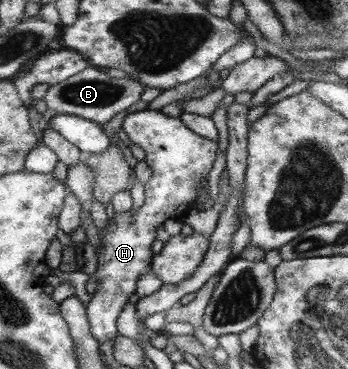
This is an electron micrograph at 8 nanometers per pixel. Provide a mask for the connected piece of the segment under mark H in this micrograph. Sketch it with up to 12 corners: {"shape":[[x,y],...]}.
{"shape":[[160,111],[120,120],[151,175],[144,202],[99,233],[91,334],[118,335],[116,319],[151,271],[166,219],[194,206],[217,153]]}

